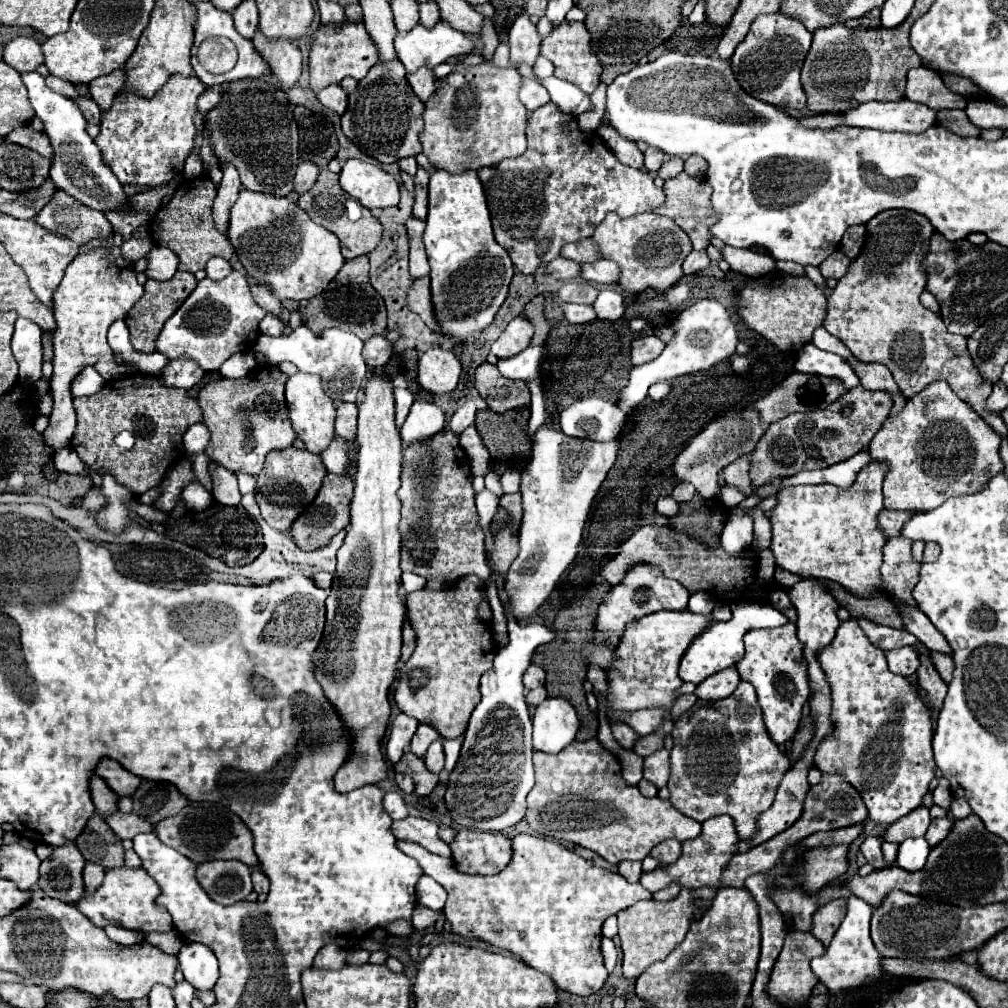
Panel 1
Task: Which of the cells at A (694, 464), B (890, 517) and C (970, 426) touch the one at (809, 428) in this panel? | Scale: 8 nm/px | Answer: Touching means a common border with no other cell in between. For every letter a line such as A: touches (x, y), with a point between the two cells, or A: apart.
A: touches (758, 439)
B: apart
C: touches (877, 431)

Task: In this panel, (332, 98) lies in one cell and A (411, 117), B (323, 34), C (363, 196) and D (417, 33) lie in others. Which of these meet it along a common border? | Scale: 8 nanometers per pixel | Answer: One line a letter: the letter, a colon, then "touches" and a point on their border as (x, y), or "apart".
A: touches (346, 106)
B: touches (327, 86)
C: apart
D: apart

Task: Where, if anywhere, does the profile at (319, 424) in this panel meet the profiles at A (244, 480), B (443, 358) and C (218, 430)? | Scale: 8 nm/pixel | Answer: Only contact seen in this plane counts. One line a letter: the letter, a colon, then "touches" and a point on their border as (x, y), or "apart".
A: apart
B: apart
C: touches (288, 411)

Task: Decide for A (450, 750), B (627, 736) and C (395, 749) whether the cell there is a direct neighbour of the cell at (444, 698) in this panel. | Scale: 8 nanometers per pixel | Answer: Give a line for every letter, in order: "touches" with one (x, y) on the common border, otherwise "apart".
A: touches (453, 738)
B: apart
C: touches (411, 715)

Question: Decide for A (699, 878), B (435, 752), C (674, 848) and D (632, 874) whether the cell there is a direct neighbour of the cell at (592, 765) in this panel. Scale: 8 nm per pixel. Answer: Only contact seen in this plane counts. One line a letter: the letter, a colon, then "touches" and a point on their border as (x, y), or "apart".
A: touches (696, 835)
B: apart
C: touches (664, 841)
D: touches (628, 860)

